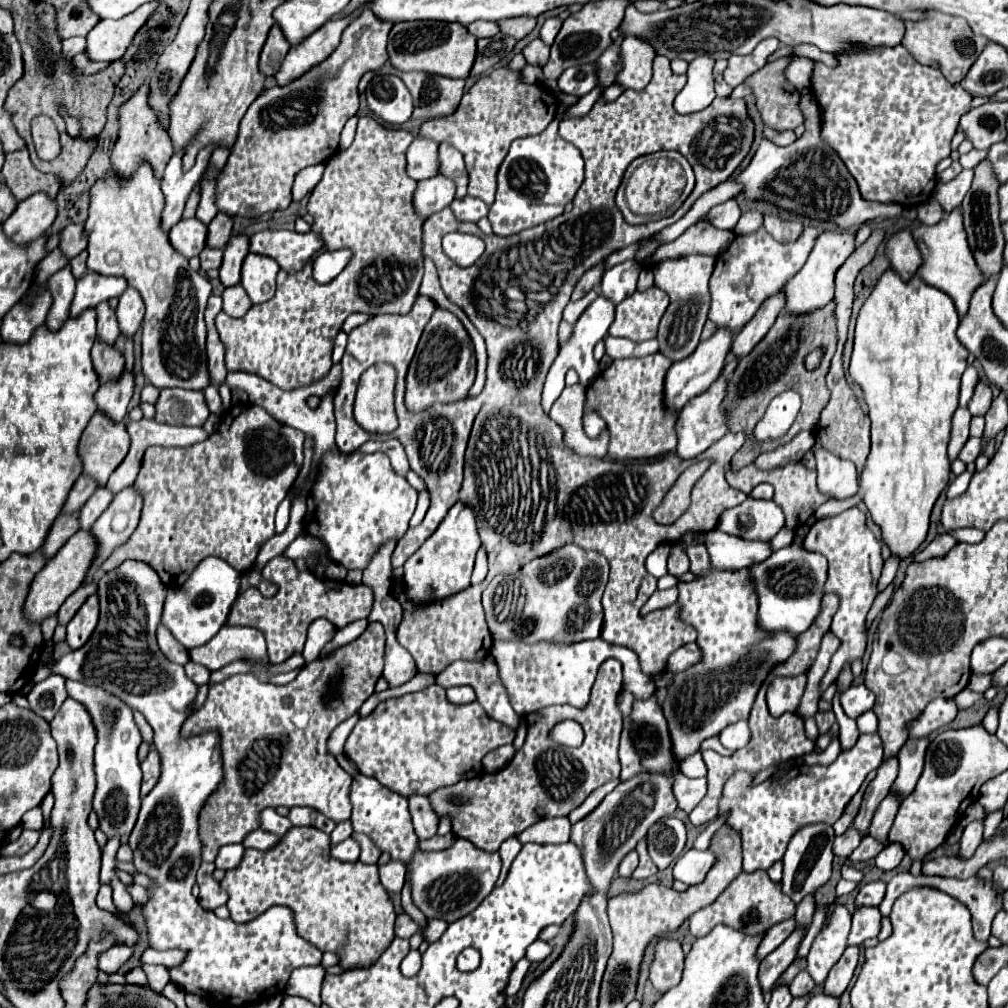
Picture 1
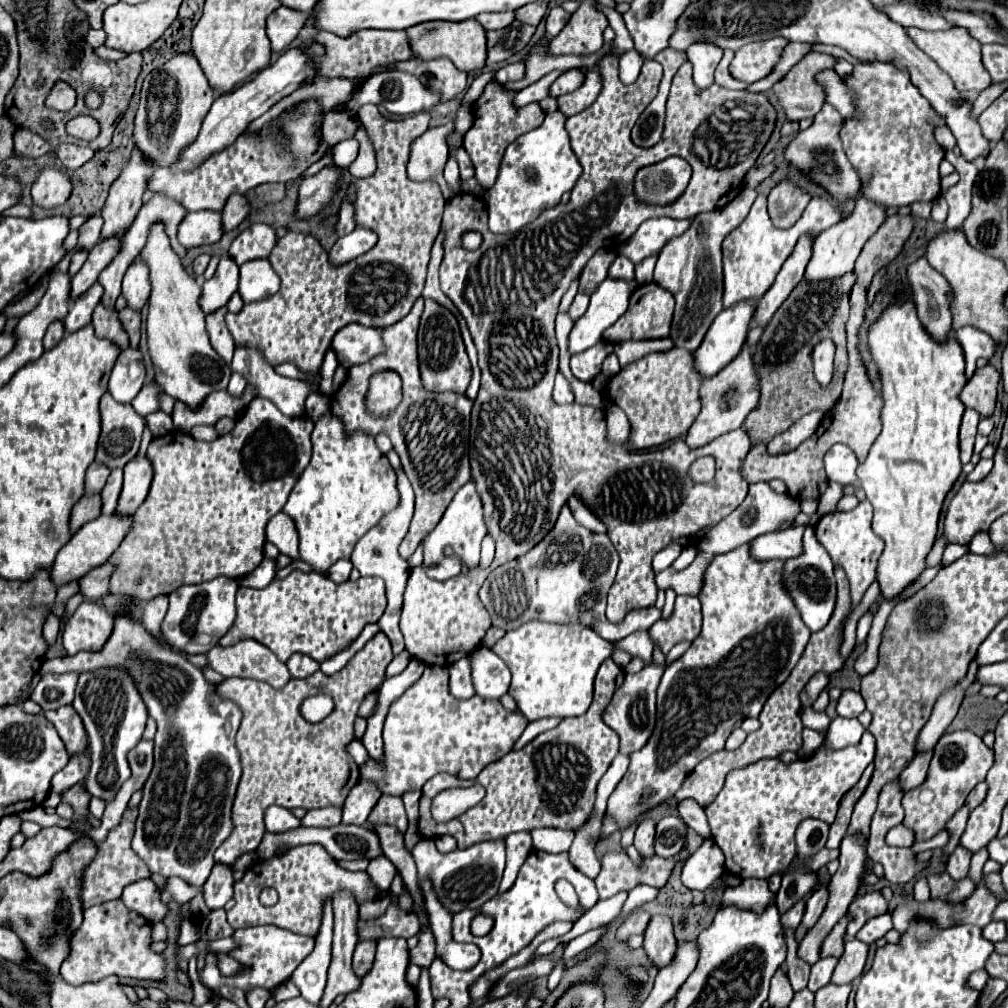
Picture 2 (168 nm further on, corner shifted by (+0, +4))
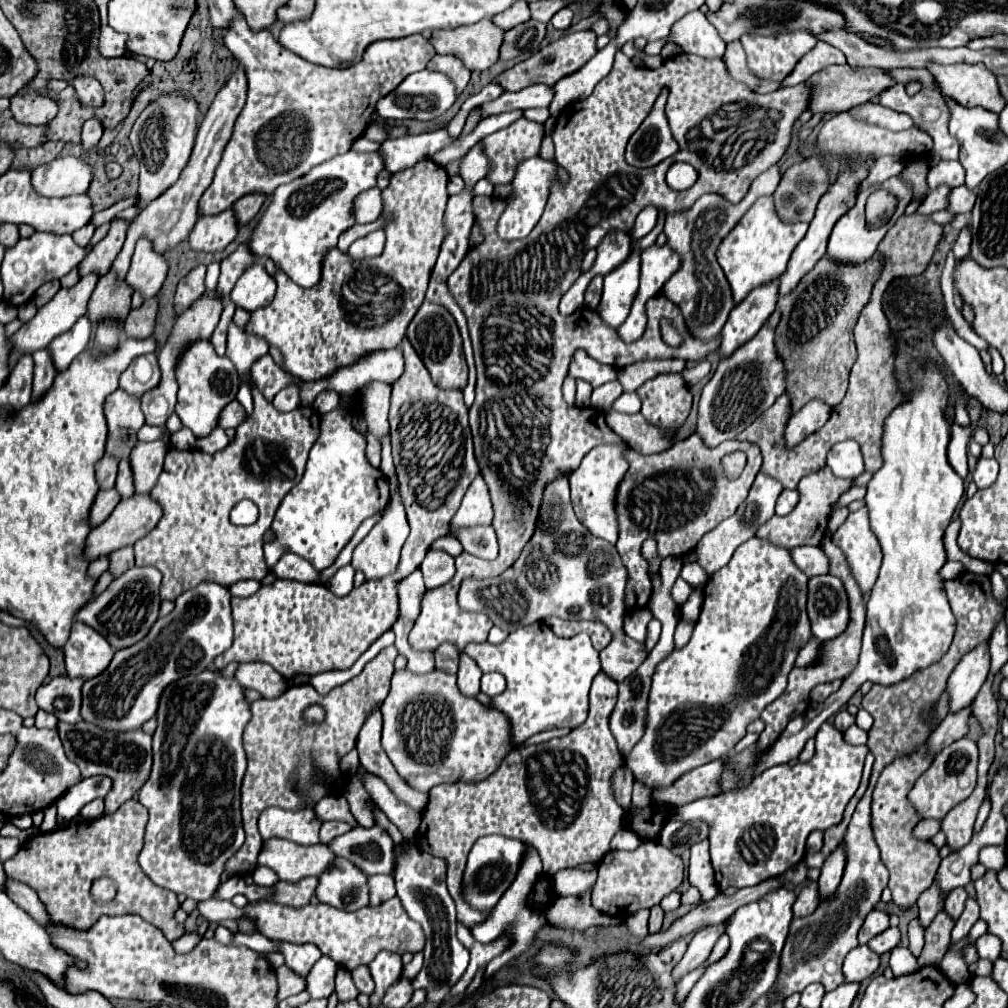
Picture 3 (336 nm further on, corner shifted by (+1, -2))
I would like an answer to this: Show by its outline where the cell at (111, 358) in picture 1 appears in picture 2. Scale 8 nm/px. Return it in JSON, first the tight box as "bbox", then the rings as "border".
{"bbox":[92,304,128,350],"border":[[[100,304],[100,306],[94,310],[92,326],[94,326],[94,330],[96,330],[96,336],[110,340],[110,342],[116,344],[120,350],[128,348],[128,336],[126,336],[126,332],[122,330],[122,324],[118,322],[116,310],[108,310],[108,308],[104,308],[104,306]]]}

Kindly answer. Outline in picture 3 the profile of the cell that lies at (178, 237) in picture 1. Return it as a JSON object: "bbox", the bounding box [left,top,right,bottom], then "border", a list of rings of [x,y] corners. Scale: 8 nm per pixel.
{"bbox":[189,208,237,252],"border":[[[233,208],[217,216],[201,216],[189,234],[189,244],[193,250],[219,252],[235,240],[237,228],[237,216]]]}

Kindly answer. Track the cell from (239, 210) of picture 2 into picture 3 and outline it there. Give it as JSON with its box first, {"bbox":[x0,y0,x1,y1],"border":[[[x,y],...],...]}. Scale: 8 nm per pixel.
{"bbox":[233,192,267,226],"border":[[[255,192],[255,194],[247,194],[247,196],[239,198],[239,200],[233,204],[233,208],[235,208],[235,212],[237,212],[237,220],[239,220],[241,226],[247,224],[249,220],[253,220],[253,218],[257,216],[257,212],[261,210],[265,198],[267,198],[265,194]]]}

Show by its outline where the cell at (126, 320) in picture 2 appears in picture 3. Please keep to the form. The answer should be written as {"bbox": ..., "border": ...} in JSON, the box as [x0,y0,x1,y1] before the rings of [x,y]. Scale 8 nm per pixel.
{"bbox":[125,298,157,338],"border":[[[157,298],[145,300],[141,308],[129,312],[127,326],[125,326],[127,336],[131,336],[131,338],[147,338],[149,334],[153,334],[155,318],[157,318]]]}

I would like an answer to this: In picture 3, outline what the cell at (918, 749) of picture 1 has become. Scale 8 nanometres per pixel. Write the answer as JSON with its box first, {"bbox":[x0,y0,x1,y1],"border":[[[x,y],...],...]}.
{"bbox":[947,642,989,712],"border":[[[983,642],[983,646],[977,646],[975,650],[967,652],[957,668],[953,670],[947,686],[949,686],[949,708],[951,712],[957,712],[973,702],[979,688],[983,686],[987,674],[989,674],[989,642]]]}

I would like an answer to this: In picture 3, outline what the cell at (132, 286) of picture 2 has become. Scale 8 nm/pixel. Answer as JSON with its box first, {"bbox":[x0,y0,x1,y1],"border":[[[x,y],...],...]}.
{"bbox":[127,238,169,298],"border":[[[139,238],[135,252],[133,252],[133,260],[131,260],[131,268],[127,272],[127,284],[131,284],[135,290],[139,290],[143,294],[143,298],[153,298],[169,272],[169,264],[165,262],[163,254],[153,250],[153,244],[149,238]]]}

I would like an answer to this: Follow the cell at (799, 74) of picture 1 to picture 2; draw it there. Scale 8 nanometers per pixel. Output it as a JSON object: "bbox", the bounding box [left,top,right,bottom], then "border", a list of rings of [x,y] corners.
{"bbox":[816,68,852,118],"border":[[[826,68],[826,72],[818,72],[816,84],[820,84],[824,92],[824,100],[832,104],[844,118],[852,114],[852,94],[846,92],[844,82],[840,80],[834,68]]]}

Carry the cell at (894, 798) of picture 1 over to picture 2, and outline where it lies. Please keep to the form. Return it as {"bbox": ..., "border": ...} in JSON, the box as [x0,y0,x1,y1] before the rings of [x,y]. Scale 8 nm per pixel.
{"bbox":[898,752,932,792],"border":[[[932,752],[926,754],[916,754],[914,760],[904,768],[904,772],[898,776],[898,784],[902,788],[902,792],[908,792],[910,788],[916,788],[924,782],[926,772],[928,772],[928,764],[932,760]]]}

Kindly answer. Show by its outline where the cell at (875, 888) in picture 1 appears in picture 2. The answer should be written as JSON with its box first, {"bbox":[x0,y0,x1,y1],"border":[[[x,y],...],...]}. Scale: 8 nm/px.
{"bbox":[846,890,888,940],"border":[[[872,890],[872,892],[866,892],[858,898],[854,898],[854,902],[850,904],[848,908],[848,932],[846,932],[846,940],[854,940],[856,932],[862,928],[862,924],[872,918],[872,916],[878,916],[878,914],[884,914],[888,912],[888,902],[886,898]]]}

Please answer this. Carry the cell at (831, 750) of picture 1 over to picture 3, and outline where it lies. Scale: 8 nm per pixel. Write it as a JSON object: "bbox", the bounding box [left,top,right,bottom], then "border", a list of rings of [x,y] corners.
{"bbox":[833,710,855,732],"border":[[[839,710],[839,714],[835,714],[835,722],[833,722],[833,726],[835,726],[837,730],[845,732],[851,724],[855,724],[855,718],[853,718],[847,710]]]}

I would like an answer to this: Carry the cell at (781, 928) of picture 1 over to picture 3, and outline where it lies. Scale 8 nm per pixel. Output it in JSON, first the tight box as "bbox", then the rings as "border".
{"bbox":[793,882,819,918],"border":[[[811,882],[807,886],[803,886],[803,890],[799,892],[795,904],[793,904],[793,914],[795,918],[799,916],[807,916],[811,914],[817,906],[819,906],[819,884],[817,882]]]}

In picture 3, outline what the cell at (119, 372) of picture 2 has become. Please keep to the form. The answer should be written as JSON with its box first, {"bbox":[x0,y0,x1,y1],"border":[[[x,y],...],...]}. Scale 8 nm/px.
{"bbox":[119,354,161,396],"border":[[[151,354],[151,364],[153,364],[153,376],[149,378],[149,382],[145,382],[145,384],[143,384],[143,382],[137,382],[135,376],[133,376],[133,366],[131,366],[131,368],[127,368],[127,370],[121,374],[119,386],[121,386],[125,392],[129,392],[129,394],[137,394],[137,396],[141,396],[143,392],[155,388],[155,386],[159,384],[159,378],[161,378],[159,364],[157,364],[157,356],[155,356],[155,354]]]}

